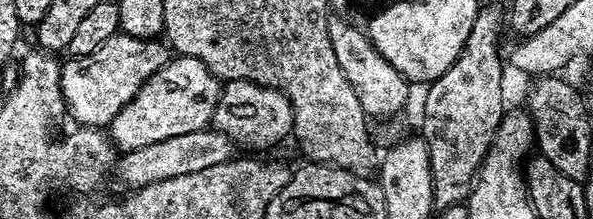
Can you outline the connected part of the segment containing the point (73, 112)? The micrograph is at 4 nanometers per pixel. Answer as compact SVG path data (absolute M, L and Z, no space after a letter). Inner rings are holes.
M121 31L114 33L108 41L102 42L102 46L98 46L98 50L94 50L94 54L74 56L61 63L60 85L62 86L65 113L69 117L73 116L79 127L107 129L114 114L118 114L118 110L122 110L122 106L126 106L126 102L130 102L130 98L134 98L134 94L138 94L138 90L142 90L145 82L154 74L158 74L158 70L162 66L166 66L169 59L170 48L163 39L143 40Z

